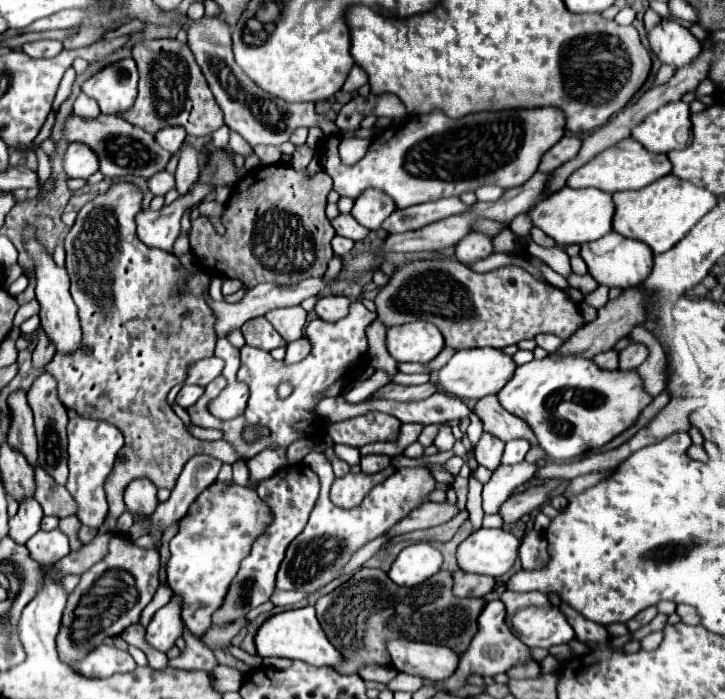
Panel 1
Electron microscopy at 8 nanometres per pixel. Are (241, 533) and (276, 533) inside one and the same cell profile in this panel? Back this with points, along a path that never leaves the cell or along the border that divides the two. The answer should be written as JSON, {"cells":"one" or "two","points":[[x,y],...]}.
{"cells":"two","points":[[237,573],[243,559],[251,552],[252,544],[263,535],[267,530],[268,524],[272,523],[271,508],[258,494]]}

